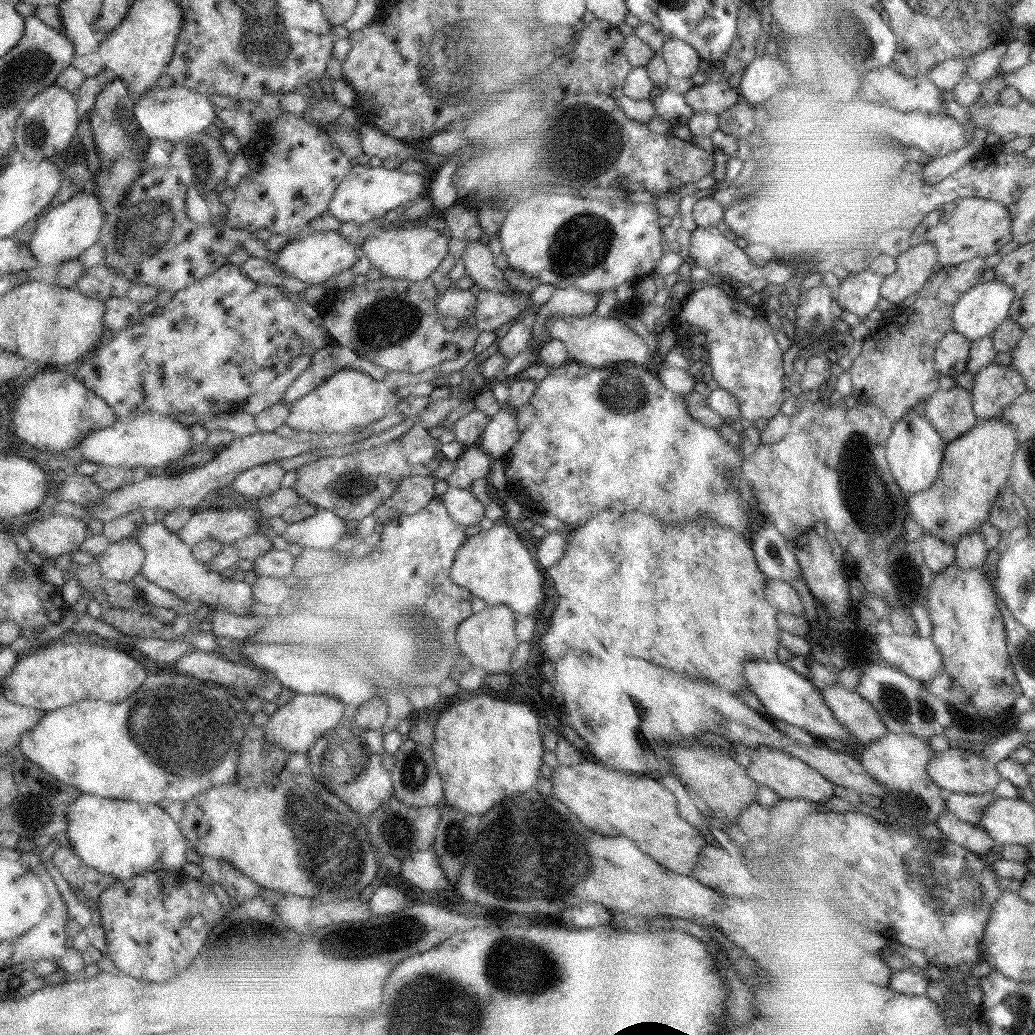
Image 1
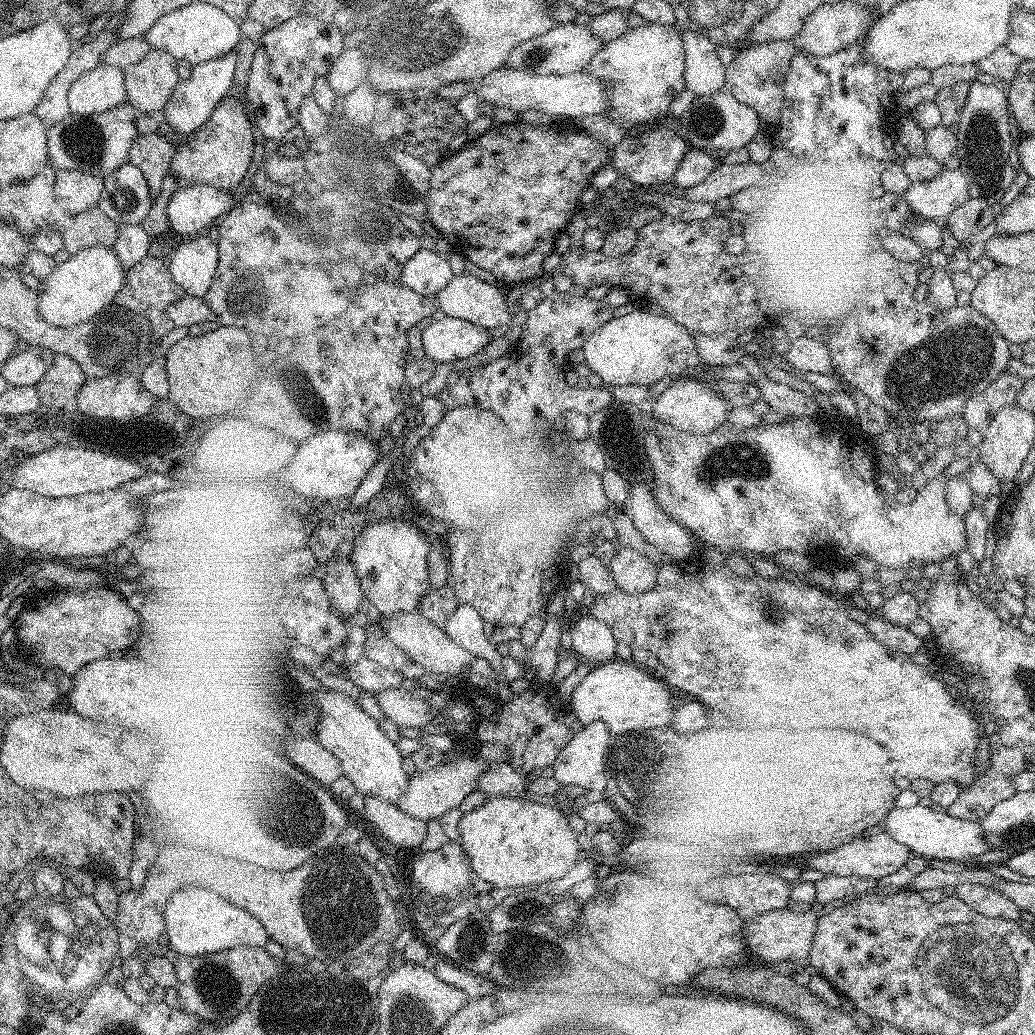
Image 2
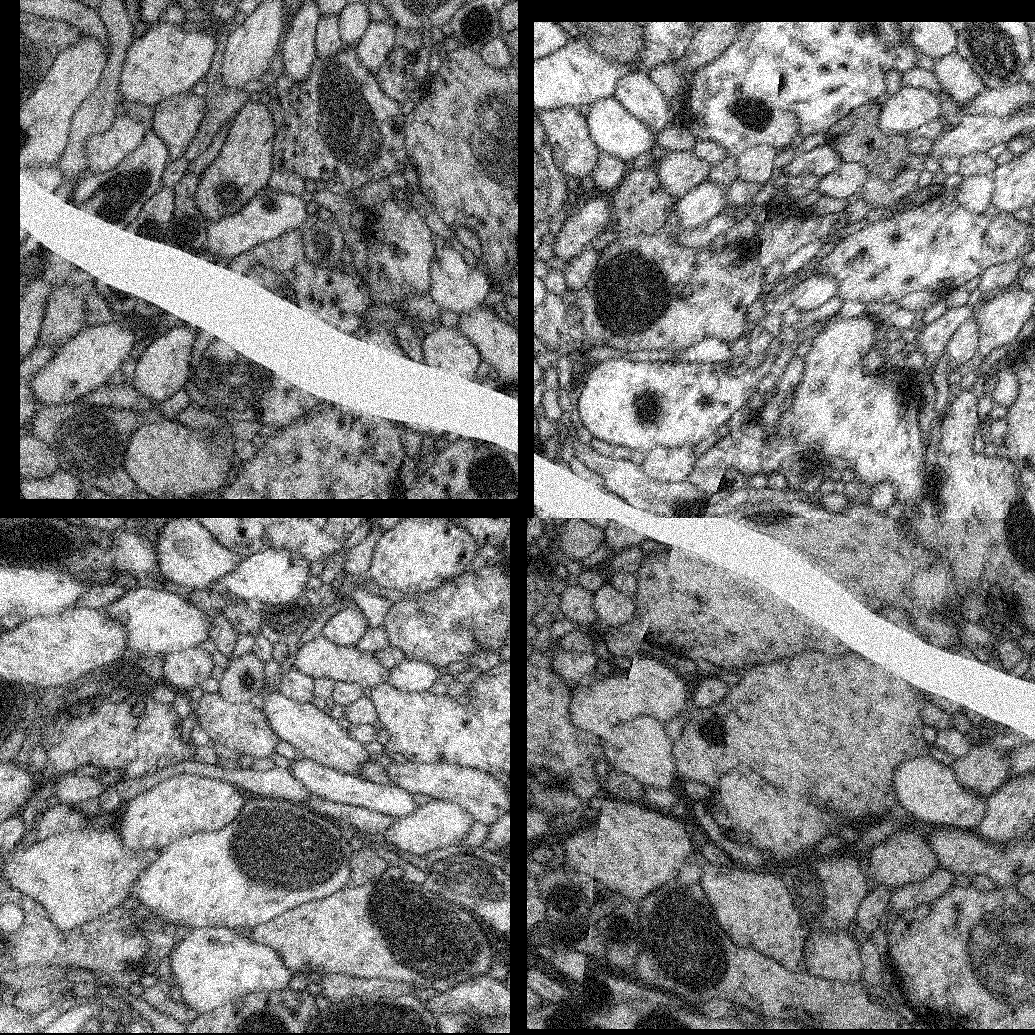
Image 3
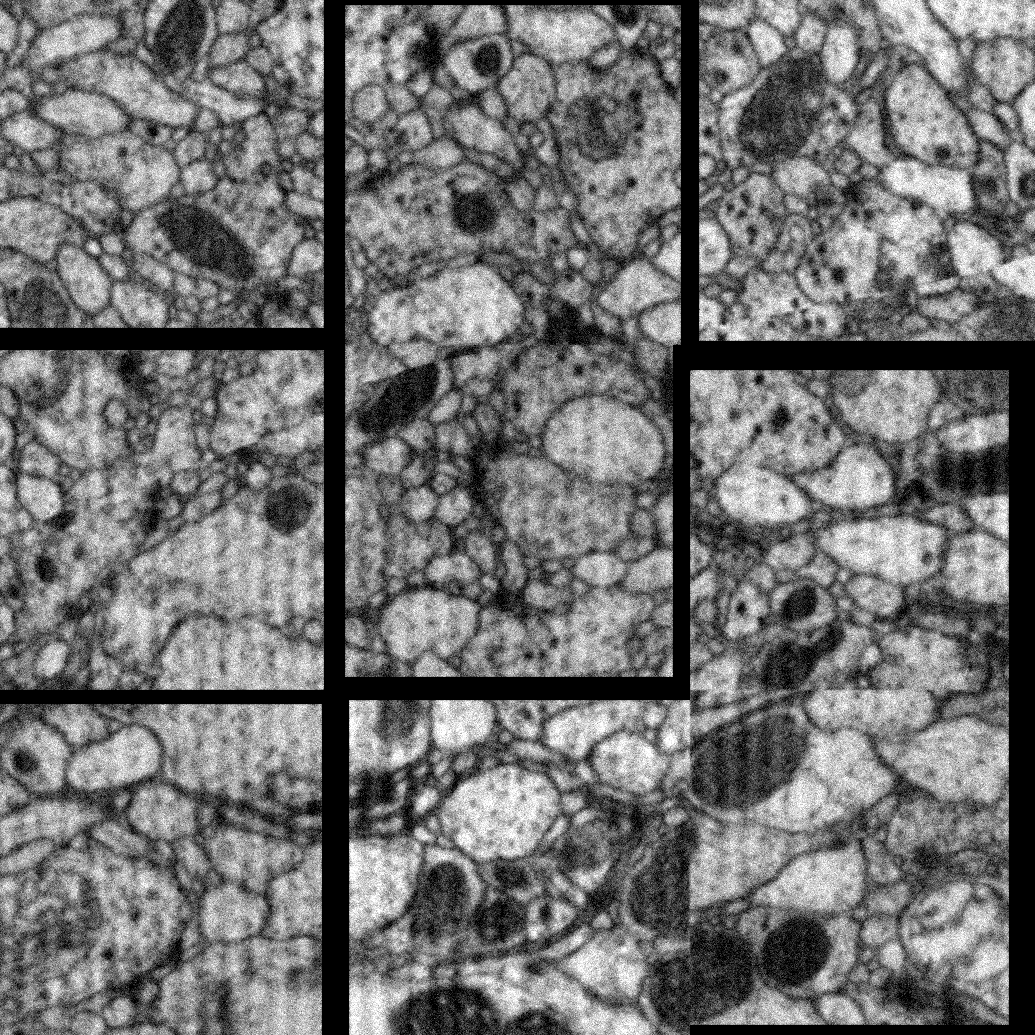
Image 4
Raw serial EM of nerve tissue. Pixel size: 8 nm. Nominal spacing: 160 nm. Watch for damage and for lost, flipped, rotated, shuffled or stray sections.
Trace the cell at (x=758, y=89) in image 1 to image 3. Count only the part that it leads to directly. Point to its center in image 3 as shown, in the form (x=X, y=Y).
(x=909, y=110)

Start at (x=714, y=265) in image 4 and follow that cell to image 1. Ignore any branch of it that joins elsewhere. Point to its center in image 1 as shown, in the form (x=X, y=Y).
(x=372, y=193)

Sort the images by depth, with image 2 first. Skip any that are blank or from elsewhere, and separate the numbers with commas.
2, 4, 3, 1

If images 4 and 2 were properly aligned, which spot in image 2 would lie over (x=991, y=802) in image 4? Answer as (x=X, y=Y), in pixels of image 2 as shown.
(x=13, y=790)

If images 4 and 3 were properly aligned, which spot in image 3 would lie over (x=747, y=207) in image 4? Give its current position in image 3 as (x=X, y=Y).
(x=403, y=236)

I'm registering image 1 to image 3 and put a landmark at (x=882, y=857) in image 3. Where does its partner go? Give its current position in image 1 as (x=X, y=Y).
(x=764, y=760)

